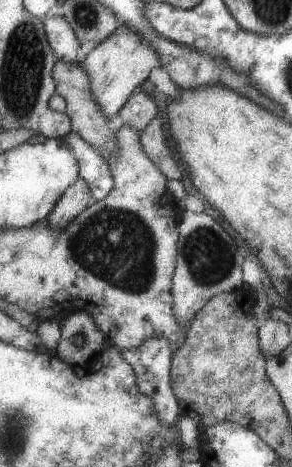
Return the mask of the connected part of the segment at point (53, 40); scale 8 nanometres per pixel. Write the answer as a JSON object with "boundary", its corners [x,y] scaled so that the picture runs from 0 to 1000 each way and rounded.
{"boundary":[[[178,36],[151,43],[161,79],[178,96],[195,128],[216,135],[260,137],[260,107],[267,88],[233,47],[209,36]]]}

